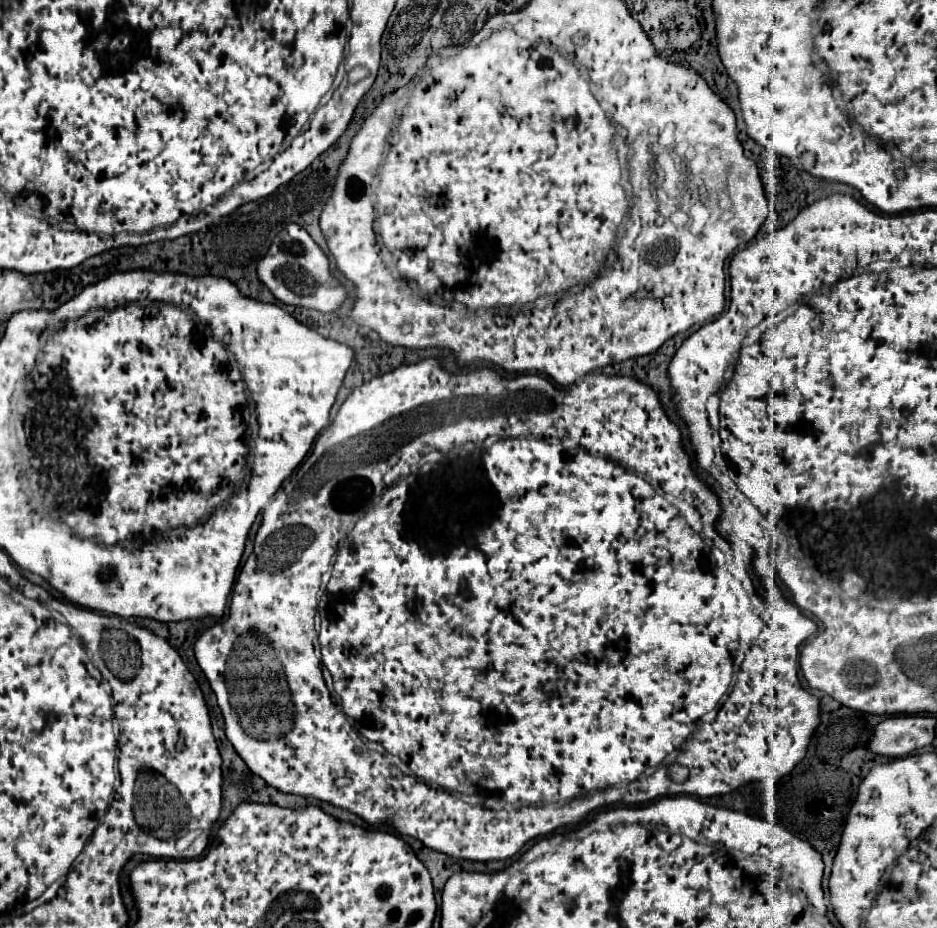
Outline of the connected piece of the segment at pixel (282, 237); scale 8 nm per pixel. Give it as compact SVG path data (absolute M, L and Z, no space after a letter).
M287 224L283 230L277 232L267 254L259 260L257 276L283 304L315 308L321 312L333 312L343 304L347 296L341 284L329 272L329 258L313 242L307 230L299 224Z

